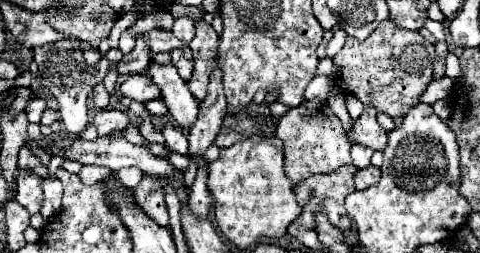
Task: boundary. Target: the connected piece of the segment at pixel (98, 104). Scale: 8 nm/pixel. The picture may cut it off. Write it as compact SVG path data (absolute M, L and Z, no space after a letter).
M99 82L95 88L93 88L93 104L97 110L107 110L109 108L109 92L105 90L103 82Z

